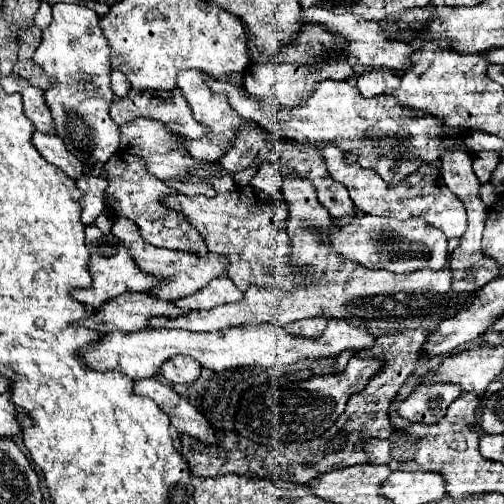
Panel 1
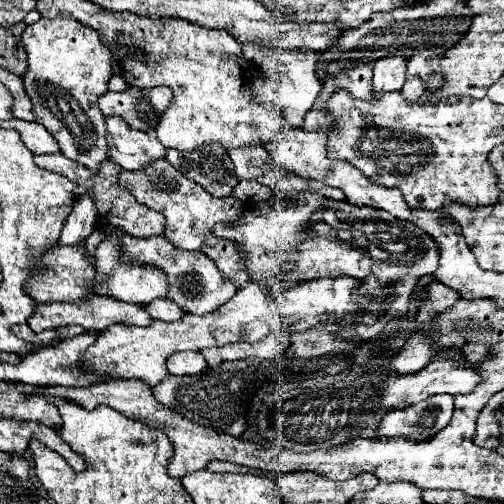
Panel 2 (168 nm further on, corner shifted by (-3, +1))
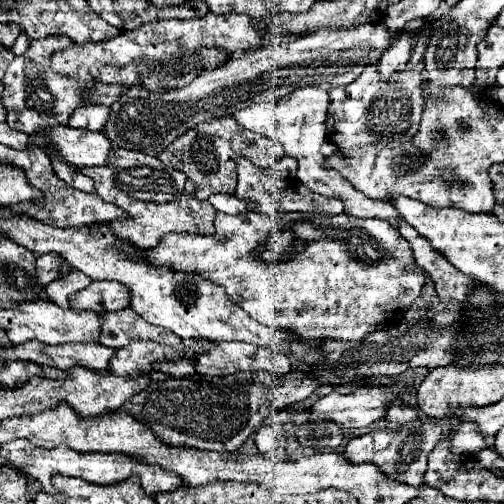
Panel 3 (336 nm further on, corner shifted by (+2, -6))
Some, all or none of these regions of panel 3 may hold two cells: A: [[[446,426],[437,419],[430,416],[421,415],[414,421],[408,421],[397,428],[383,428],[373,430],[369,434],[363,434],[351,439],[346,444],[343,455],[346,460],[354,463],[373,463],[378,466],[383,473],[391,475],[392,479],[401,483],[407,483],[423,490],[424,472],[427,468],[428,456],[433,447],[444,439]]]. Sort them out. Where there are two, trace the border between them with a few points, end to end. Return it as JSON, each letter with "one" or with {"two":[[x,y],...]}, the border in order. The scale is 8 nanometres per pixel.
{"A":"one"}

